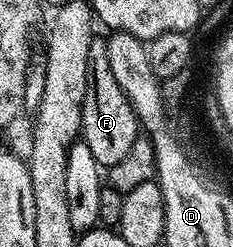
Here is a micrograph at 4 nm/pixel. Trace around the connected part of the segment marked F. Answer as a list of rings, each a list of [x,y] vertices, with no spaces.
[[[96,38],[88,50],[88,82],[82,103],[81,143],[92,150],[92,158],[96,158],[98,165],[107,170],[124,158],[124,154],[127,154],[139,137],[138,115],[132,110],[130,99],[124,90],[120,90],[120,82],[116,82],[116,77],[108,66],[106,41]]]

